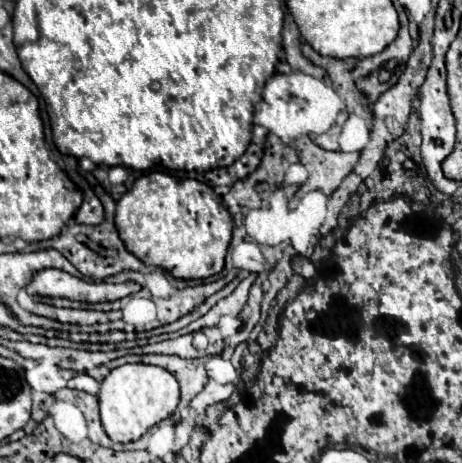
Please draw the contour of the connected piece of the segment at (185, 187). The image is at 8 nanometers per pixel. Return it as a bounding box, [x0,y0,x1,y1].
[116,171,232,279]

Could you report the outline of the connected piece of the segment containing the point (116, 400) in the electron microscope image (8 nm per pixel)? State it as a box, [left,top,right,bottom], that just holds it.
[98,363,180,443]

